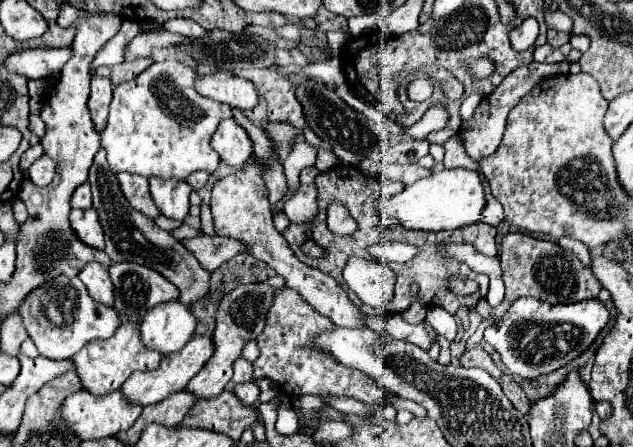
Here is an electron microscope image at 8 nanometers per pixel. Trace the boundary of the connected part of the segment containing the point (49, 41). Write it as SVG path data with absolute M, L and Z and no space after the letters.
M48 17L48 23L50 23L50 29L36 43L36 47L70 47L72 41L74 41L76 29L62 29L62 27L54 25L54 17Z

